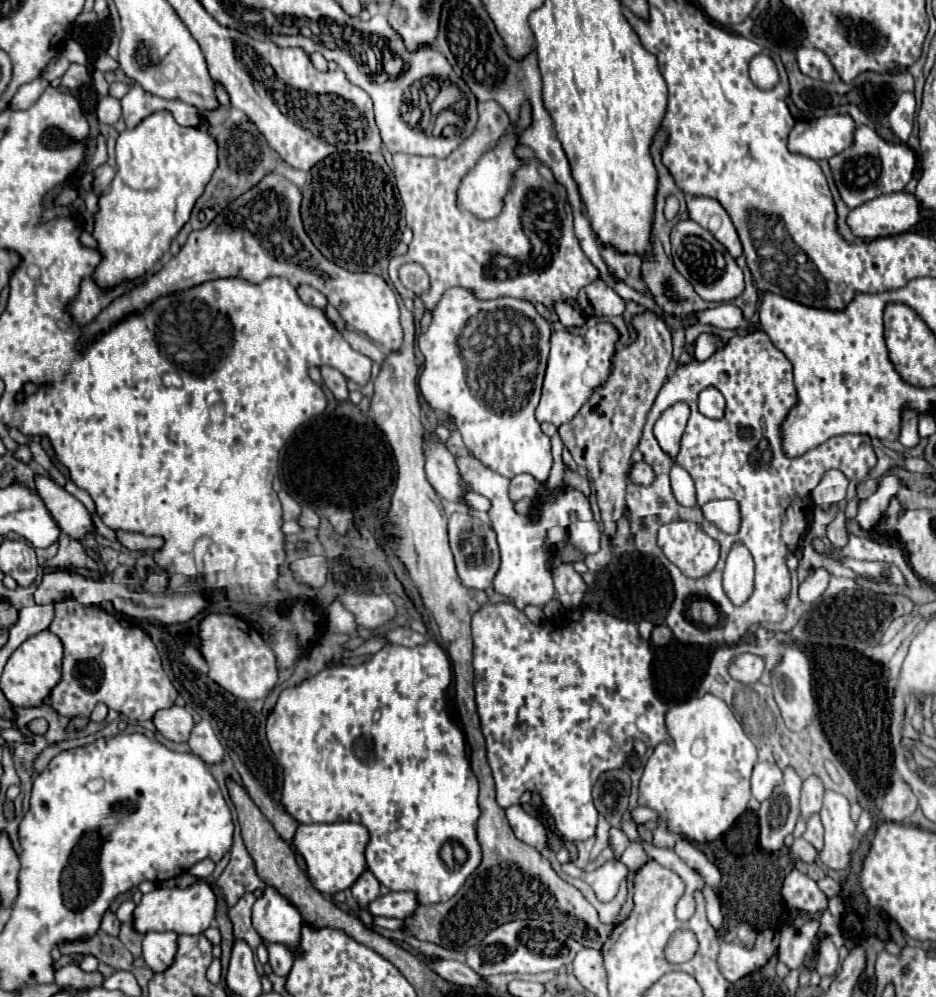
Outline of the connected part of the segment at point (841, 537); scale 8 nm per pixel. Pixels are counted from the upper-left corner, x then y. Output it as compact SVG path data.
M838 509L834 521L828 525L828 539L830 539L830 543L832 543L834 547L846 547L846 543L848 543L850 533L848 533L848 529L846 529L846 521L848 521L848 519L846 519L844 511Z

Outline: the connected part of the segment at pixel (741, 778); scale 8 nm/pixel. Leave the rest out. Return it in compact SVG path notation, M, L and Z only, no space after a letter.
M714 695L676 703L666 713L674 745L658 745L640 779L640 805L662 811L668 827L688 841L712 841L746 811L756 747L732 709Z

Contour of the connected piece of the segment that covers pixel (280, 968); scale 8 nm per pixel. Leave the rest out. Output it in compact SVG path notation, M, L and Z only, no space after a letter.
M264 941L264 945L268 949L268 959L270 959L272 971L276 975L286 977L288 971L290 971L290 967L292 967L292 961L294 961L292 955L290 955L290 951L288 951L288 947L282 945L282 943L270 943L270 941Z

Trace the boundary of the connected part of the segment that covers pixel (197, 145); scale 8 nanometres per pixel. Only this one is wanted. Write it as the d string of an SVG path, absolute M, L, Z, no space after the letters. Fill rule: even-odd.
M162 109L142 119L134 129L126 129L118 135L116 163L118 171L110 191L100 195L100 211L96 213L92 233L98 241L98 251L102 251L102 263L98 265L98 271L94 271L94 279L96 283L102 283L102 287L110 287L110 283L120 283L122 279L134 279L134 275L144 275L160 263L172 237L176 237L176 233L190 219L194 203L204 193L212 173L218 167L218 143L206 121L198 127L182 127L170 111Z

